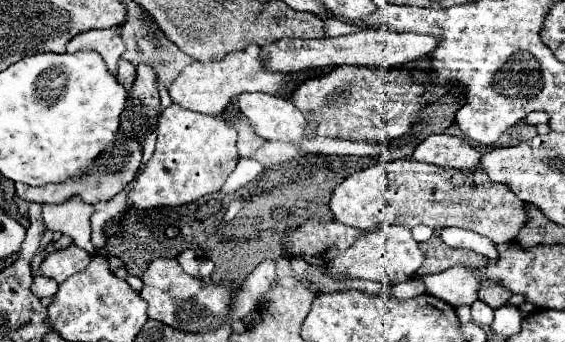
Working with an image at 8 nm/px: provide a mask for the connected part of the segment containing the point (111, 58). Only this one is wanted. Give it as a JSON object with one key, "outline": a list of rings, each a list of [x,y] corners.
{"outline":[[[107,28],[107,30],[89,30],[83,34],[77,34],[67,44],[67,52],[77,52],[77,50],[97,50],[105,60],[107,70],[115,74],[117,60],[121,58],[125,46],[123,46],[119,28]]]}

